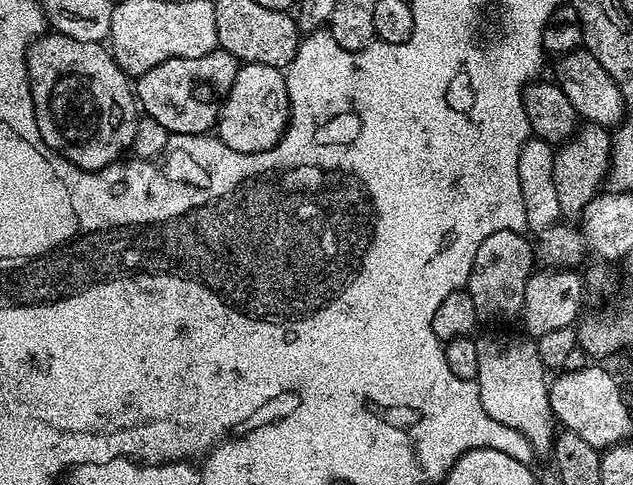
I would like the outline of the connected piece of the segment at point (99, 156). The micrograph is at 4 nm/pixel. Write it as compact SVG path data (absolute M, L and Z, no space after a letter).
M55 32L41 34L28 50L28 87L34 100L38 132L42 132L42 140L55 154L61 154L78 168L94 171L121 161L126 152L131 151L138 121L138 103L129 75L112 59L107 45L74 40Z

